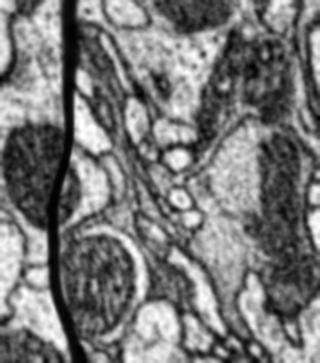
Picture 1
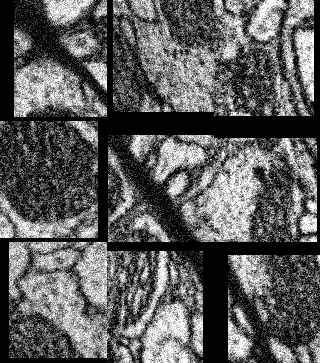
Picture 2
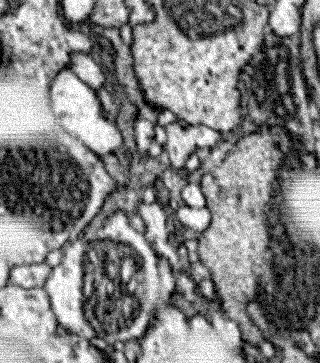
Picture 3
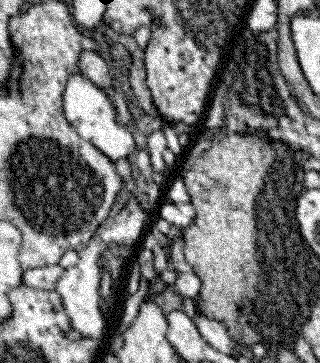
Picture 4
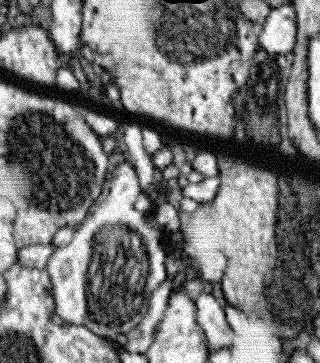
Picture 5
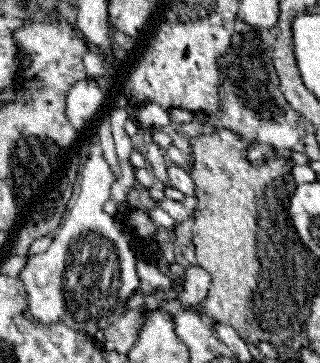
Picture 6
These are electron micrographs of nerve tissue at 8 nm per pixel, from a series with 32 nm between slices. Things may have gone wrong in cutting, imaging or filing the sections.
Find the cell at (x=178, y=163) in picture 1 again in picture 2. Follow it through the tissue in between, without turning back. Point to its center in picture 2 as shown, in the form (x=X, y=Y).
(x=176, y=187)

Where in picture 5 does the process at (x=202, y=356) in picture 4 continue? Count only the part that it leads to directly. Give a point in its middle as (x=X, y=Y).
(x=211, y=317)

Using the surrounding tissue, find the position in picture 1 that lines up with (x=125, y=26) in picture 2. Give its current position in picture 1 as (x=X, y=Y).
(x=103, y=37)

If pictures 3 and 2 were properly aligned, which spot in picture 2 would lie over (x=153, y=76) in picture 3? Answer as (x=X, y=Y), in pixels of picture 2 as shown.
(x=153, y=73)

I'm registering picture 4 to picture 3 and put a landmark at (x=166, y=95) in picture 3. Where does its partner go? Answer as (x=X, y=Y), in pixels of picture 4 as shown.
(x=180, y=105)

